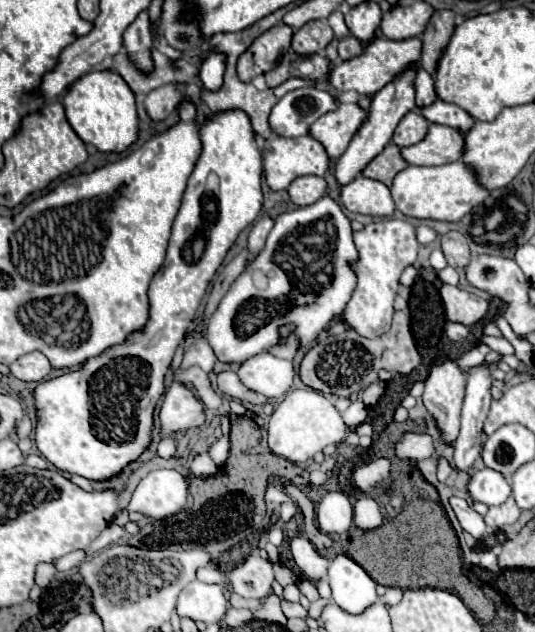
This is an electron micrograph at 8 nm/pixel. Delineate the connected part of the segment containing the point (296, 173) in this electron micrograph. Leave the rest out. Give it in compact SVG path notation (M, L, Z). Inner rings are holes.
M273 135L273 137L265 139L261 155L263 155L265 179L267 179L267 185L271 187L271 191L287 189L293 179L303 177L303 175L319 175L321 177L329 167L329 157L327 157L323 145L309 135L303 135L303 137L277 137L277 135Z

